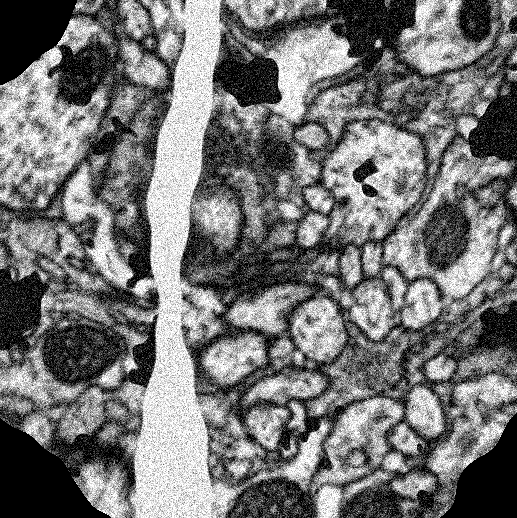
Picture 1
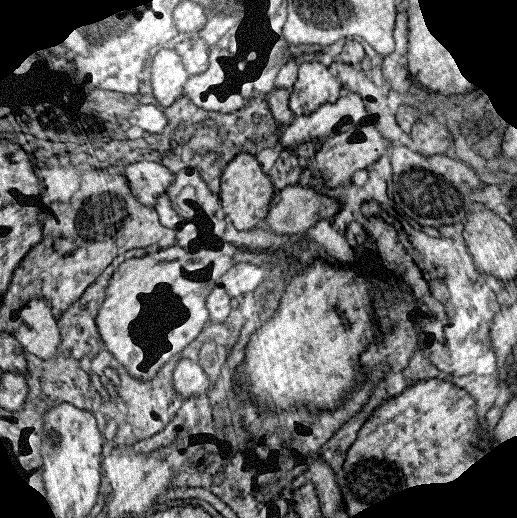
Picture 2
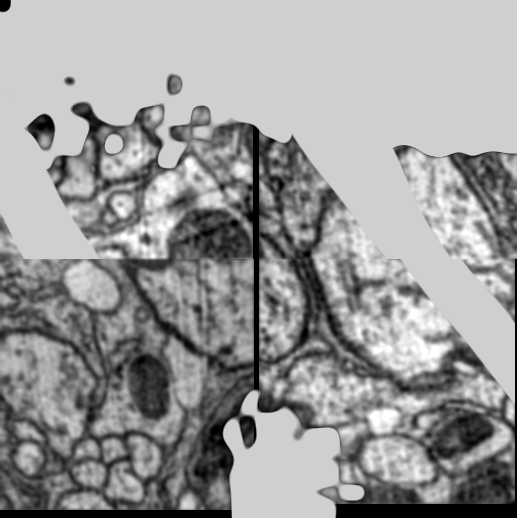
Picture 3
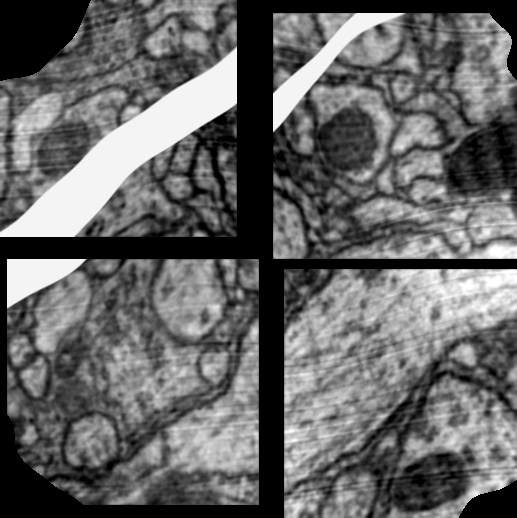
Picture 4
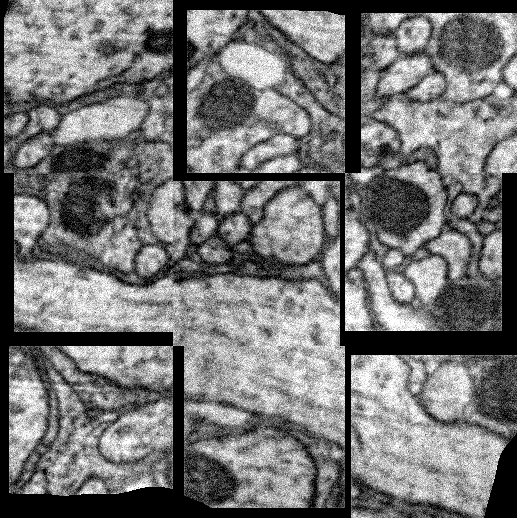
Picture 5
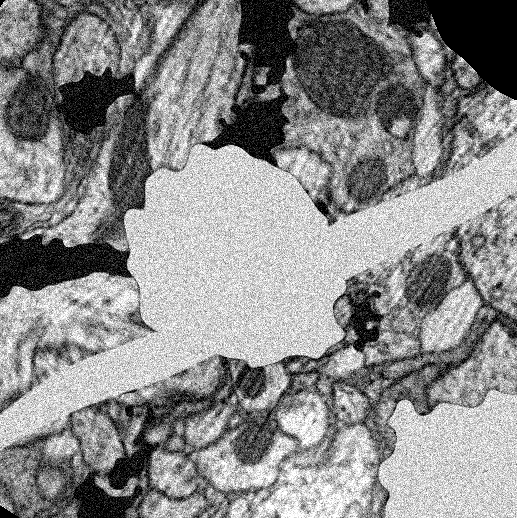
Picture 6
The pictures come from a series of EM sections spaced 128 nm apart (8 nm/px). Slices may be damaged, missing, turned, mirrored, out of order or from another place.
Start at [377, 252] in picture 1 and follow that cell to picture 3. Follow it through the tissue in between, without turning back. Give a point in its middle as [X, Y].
[89, 449]

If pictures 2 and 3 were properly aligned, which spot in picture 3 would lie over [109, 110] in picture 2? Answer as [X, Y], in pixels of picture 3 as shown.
[220, 467]

